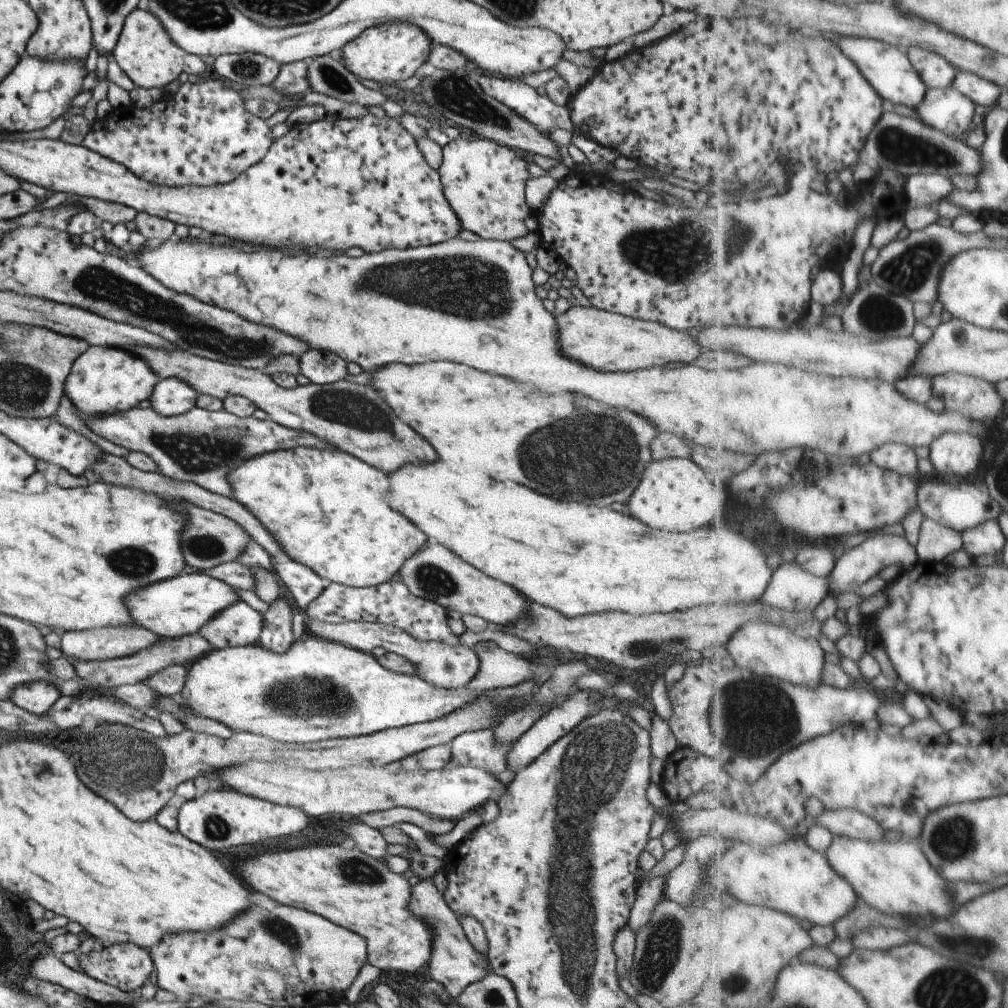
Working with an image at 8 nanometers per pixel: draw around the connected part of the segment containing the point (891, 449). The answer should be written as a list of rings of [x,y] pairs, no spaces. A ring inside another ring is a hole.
[[[885,444],[877,450],[873,450],[871,454],[873,462],[879,464],[881,468],[889,468],[891,472],[897,470],[905,476],[911,478],[919,476],[917,470],[917,454],[914,448],[907,446],[907,444]]]

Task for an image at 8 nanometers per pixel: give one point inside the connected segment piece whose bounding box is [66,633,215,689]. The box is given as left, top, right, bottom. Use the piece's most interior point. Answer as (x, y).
(182, 650)

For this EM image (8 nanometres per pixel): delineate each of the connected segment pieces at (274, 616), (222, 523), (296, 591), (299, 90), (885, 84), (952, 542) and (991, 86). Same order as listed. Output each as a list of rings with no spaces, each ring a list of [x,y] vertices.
[[[278,597],[268,604],[267,611],[262,614],[263,626],[256,645],[269,652],[281,654],[293,643],[291,634],[291,608],[284,597]]]
[[[194,505],[187,508],[187,516],[185,516],[185,528],[181,528],[181,554],[185,563],[198,571],[215,568],[236,560],[248,545],[251,536],[239,526],[237,522],[229,520],[221,514],[216,514],[211,510],[201,509]]]
[[[288,558],[272,560],[271,568],[283,588],[283,593],[291,595],[301,613],[327,586],[328,581],[321,579],[309,568]]]
[[[293,61],[279,66],[277,76],[267,86],[283,95],[283,98],[309,92],[309,82],[305,76],[307,61]]]
[[[837,35],[835,44],[843,50],[845,56],[851,58],[861,68],[861,74],[865,78],[869,78],[873,88],[877,88],[877,92],[881,94],[881,97],[889,100],[890,104],[903,105],[913,110],[923,106],[923,102],[929,94],[929,86],[925,84],[925,80],[921,78],[921,74],[917,72],[917,68],[909,60],[907,51],[871,38],[845,38],[845,36]]]
[[[925,518],[920,527],[920,536],[916,544],[917,554],[922,562],[941,564],[949,554],[955,554],[963,548],[960,531],[948,528],[936,519]]]
[[[959,71],[957,80],[953,80],[950,88],[957,88],[961,94],[969,96],[975,104],[985,107],[987,110],[996,107],[999,96],[1001,96],[1001,86],[990,82],[977,74]]]

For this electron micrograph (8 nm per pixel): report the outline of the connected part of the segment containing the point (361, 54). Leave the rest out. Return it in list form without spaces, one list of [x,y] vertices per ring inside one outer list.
[[[391,22],[363,30],[354,40],[347,42],[339,54],[344,60],[345,70],[351,72],[355,78],[371,80],[380,85],[395,84],[423,68],[431,46],[431,40],[413,24]]]

